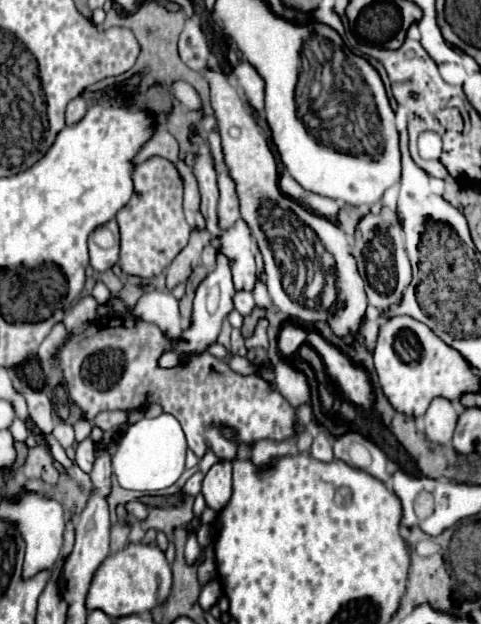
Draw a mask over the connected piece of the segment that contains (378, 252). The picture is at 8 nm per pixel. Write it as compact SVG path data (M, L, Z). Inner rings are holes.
M383 208L381 214L367 214L359 222L355 236L357 236L357 242L351 250L351 254L355 256L359 274L365 280L365 290L367 290L369 304L385 312L401 300L405 288L411 282L411 264L409 264L409 258L407 258L405 234L403 234L401 220L399 220L397 212L391 212L389 208Z

